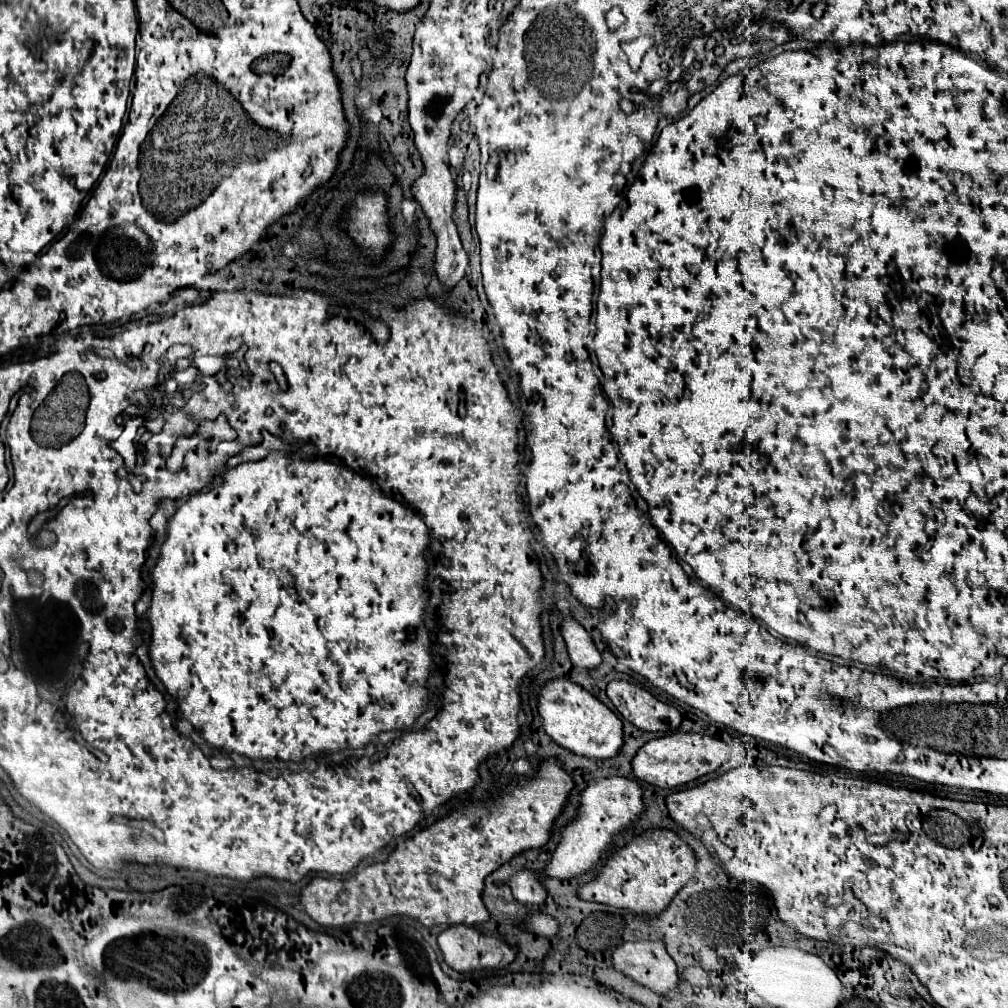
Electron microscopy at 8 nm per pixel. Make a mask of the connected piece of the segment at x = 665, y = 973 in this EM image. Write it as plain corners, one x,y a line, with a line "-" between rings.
660,939
624,943
614,951
614,967
626,977
664,995
678,987
674,959
666,953

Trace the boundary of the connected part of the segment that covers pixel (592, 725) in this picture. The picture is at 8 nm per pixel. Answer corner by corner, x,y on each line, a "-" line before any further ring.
566,677
546,681
546,685
538,693
538,713
542,717
544,731
558,745
562,745
564,749
576,755
608,759
608,757
614,757
624,743
622,721
616,717
616,713
610,711
592,693
588,693
582,685

